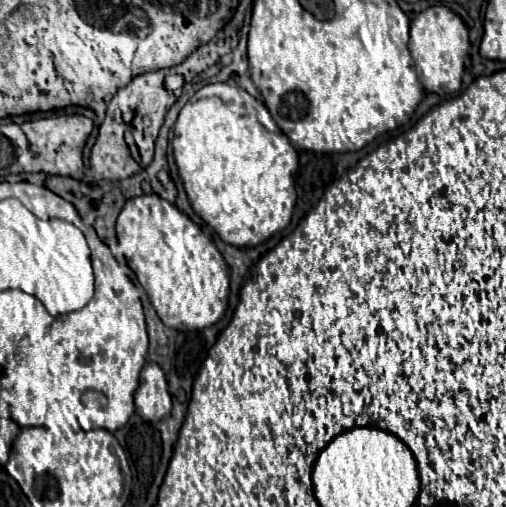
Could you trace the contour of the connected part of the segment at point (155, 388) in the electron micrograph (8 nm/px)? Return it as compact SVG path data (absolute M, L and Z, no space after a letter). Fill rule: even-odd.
M149 362L141 370L139 388L135 392L137 414L147 422L157 422L171 412L171 394L167 390L167 380L163 370Z

